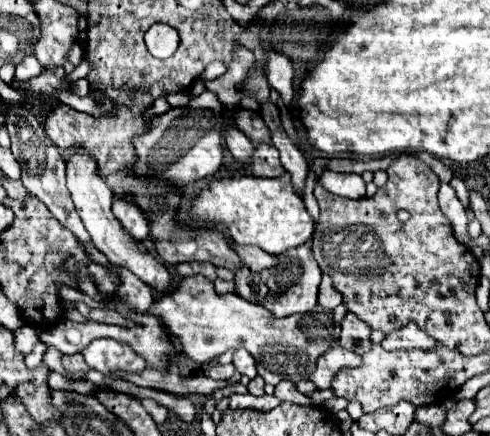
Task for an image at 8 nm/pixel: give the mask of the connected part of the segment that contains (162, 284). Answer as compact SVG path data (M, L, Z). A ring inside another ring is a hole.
M72 154L70 162L66 164L66 176L68 176L68 190L72 194L72 200L76 204L76 210L94 242L94 246L106 254L106 258L116 264L116 266L126 266L130 272L134 272L140 280L144 280L148 286L152 286L156 292L166 292L170 288L170 274L164 268L162 262L158 262L154 258L154 254L150 254L148 250L144 250L144 246L140 242L134 242L130 238L130 234L126 234L122 230L122 226L118 224L118 220L112 214L112 192L106 186L106 182L102 182L102 178L98 176L98 168L96 162L88 158L88 154Z

